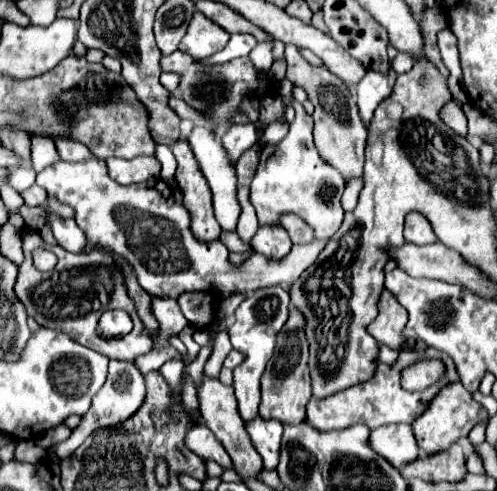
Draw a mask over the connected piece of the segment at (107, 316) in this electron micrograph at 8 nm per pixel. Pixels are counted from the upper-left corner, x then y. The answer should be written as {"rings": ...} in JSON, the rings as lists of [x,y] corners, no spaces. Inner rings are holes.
{"rings":[[[106,311],[100,317],[98,333],[104,337],[124,337],[132,331],[132,319],[126,311]]]}

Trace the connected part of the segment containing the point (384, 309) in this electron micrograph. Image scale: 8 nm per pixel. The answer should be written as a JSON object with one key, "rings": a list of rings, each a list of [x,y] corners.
{"rings":[[[384,289],[378,303],[378,317],[368,325],[368,331],[378,343],[392,347],[394,351],[402,351],[406,347],[406,341],[402,337],[406,321],[408,315],[404,307],[388,289]]]}

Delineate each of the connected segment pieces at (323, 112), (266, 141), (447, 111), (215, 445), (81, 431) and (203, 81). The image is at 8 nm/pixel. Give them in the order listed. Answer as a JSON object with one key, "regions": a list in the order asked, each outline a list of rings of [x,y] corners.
{"regions":[[[[286,47],[286,63],[288,63],[286,79],[292,81],[294,85],[304,87],[308,93],[308,99],[316,107],[314,109],[314,141],[316,141],[316,149],[320,157],[328,165],[338,169],[346,181],[354,177],[362,177],[364,147],[366,147],[368,131],[358,115],[358,105],[352,101],[348,89],[344,87],[344,81],[332,75],[328,69],[312,67],[310,63],[306,63],[298,47]]],[[[272,123],[268,125],[268,129],[264,129],[262,135],[262,145],[276,145],[284,135],[288,133],[288,123]]],[[[454,100],[449,101],[440,111],[440,118],[455,133],[462,137],[467,134],[467,118],[462,107]]],[[[202,423],[198,427],[194,427],[188,435],[186,435],[186,447],[192,449],[194,453],[198,453],[202,459],[212,459],[222,467],[232,467],[232,461],[228,457],[228,453],[224,451],[222,443],[212,435],[212,431]]],[[[110,361],[110,371],[108,371],[108,379],[104,383],[104,387],[94,395],[90,409],[82,415],[82,421],[76,429],[72,429],[72,435],[58,443],[54,447],[54,453],[64,459],[68,455],[72,455],[72,451],[76,451],[76,447],[80,447],[80,443],[84,443],[84,439],[98,427],[106,427],[106,425],[116,425],[124,419],[128,419],[132,413],[138,411],[140,403],[144,401],[144,377],[140,375],[140,371],[134,367],[134,363],[130,361]]],[[[174,51],[172,55],[162,57],[160,65],[162,65],[162,71],[174,71],[182,77],[182,91],[184,91],[182,99],[208,119],[214,135],[222,135],[232,125],[248,123],[248,115],[240,111],[240,105],[244,99],[262,101],[264,97],[274,95],[274,81],[266,73],[256,71],[250,57],[232,59],[222,65],[204,65],[202,61],[192,59],[184,51]]]]}

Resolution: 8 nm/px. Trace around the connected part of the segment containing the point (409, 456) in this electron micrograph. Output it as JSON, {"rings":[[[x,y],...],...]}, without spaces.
{"rings":[[[384,425],[370,433],[368,447],[392,463],[396,469],[418,457],[416,441],[412,439],[410,425]]]}

